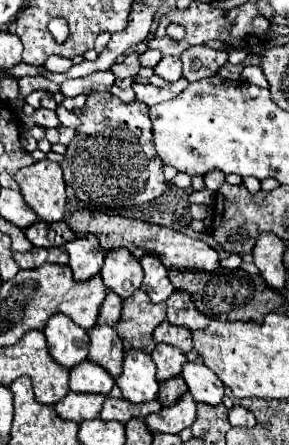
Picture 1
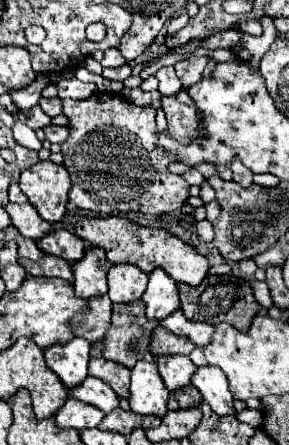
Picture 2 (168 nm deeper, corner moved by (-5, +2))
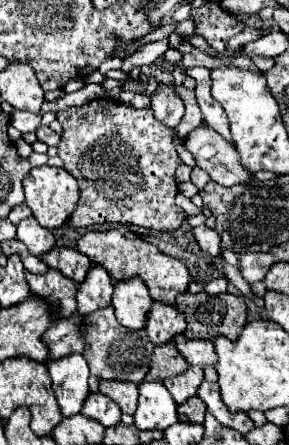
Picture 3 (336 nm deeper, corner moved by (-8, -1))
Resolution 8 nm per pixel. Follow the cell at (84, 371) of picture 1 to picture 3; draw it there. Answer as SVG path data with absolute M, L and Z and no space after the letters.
M90 393L88 401L84 401L82 405L82 415L100 421L104 427L112 427L120 423L122 413L110 397L104 397L102 393Z

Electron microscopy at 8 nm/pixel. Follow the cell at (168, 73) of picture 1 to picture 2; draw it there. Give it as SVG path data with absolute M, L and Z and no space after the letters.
M163 68L163 70L159 70L157 74L157 80L159 80L159 88L157 88L157 92L161 94L161 96L177 96L181 90L183 90L183 84L181 84L181 80L175 76L175 68Z

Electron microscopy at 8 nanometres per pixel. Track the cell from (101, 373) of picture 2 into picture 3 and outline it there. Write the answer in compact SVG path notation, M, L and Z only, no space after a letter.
M100 381L100 393L108 395L112 401L116 401L122 409L122 413L134 415L138 405L138 385L126 383L126 381Z

